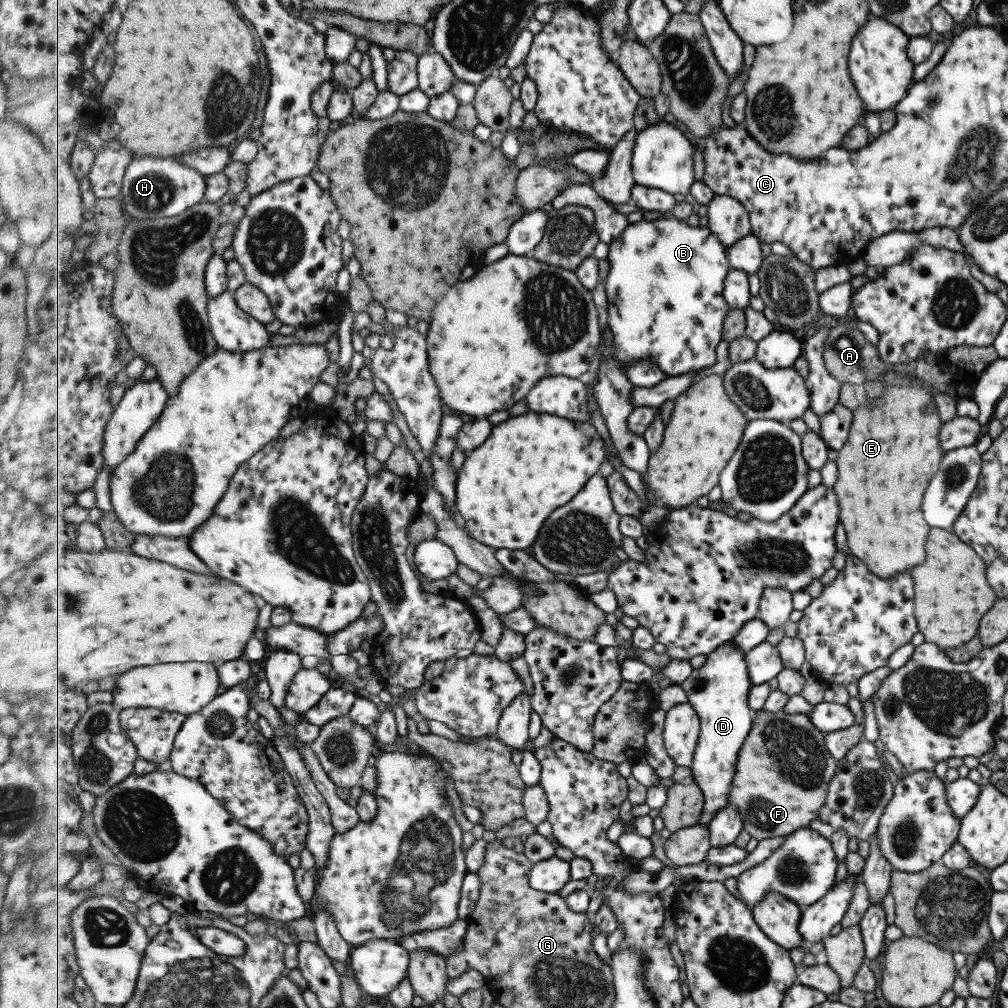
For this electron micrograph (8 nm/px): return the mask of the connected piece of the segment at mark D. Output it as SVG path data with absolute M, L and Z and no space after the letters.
M734 640L723 642L715 652L707 655L706 661L691 672L691 676L679 686L684 691L687 702L695 707L702 724L701 738L690 767L690 779L698 783L705 795L705 810L701 825L709 830L711 822L721 810L729 805L733 788L733 778L737 772L739 752L750 737L757 711L751 708L751 676L746 655L739 650Z

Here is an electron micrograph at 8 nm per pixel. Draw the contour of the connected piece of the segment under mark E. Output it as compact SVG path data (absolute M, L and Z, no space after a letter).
M916 383L889 385L877 400L871 404L864 402L855 408L846 444L837 450L837 481L832 490L838 495L839 519L845 528L847 548L851 555L867 566L867 570L883 580L915 568L925 558L923 542L929 526L921 516L919 504L921 494L933 472L938 470L944 452L937 444L937 430L942 422L939 422L933 392L929 387Z

